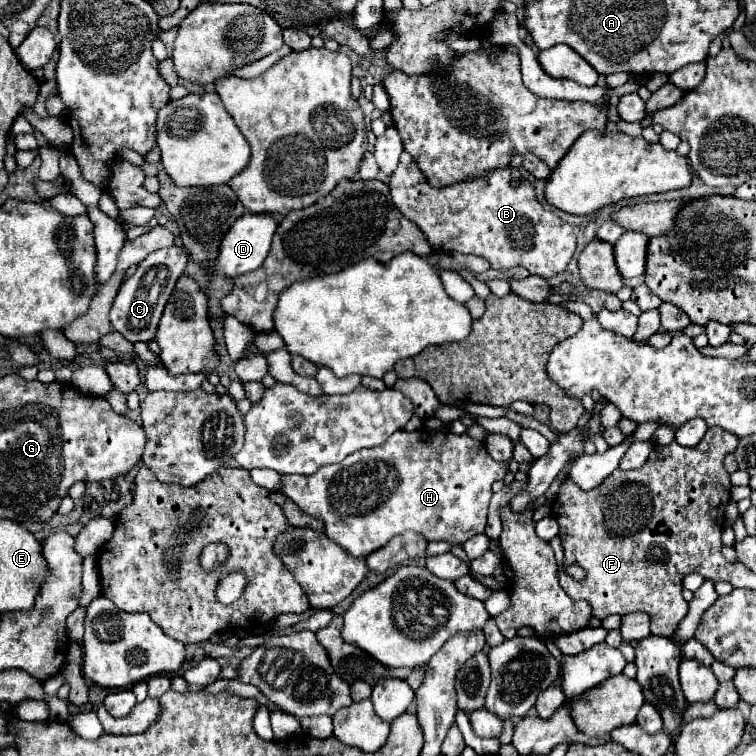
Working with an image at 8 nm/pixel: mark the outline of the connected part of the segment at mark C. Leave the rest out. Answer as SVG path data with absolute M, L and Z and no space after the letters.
M182 246L162 248L162 250L156 250L150 256L146 256L138 264L136 272L118 290L118 296L116 296L114 306L110 310L112 328L118 330L128 342L154 340L156 326L160 322L164 306L166 306L178 278L186 272L186 264L188 264L188 252Z

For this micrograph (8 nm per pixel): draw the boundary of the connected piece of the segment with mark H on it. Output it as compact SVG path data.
M398 430L382 446L358 450L340 464L322 466L310 476L282 474L282 494L292 498L306 514L322 518L326 536L342 546L350 556L368 556L402 532L418 532L428 542L444 540L448 544L464 544L476 534L484 534L492 484L508 474L508 466L494 462L484 444L468 434L452 434L450 430Z

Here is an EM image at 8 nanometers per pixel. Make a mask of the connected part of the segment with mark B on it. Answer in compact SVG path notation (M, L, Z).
M402 152L400 164L390 176L388 186L398 210L418 224L436 250L482 256L494 270L524 266L530 274L542 278L552 278L564 272L574 256L576 236L572 226L562 222L536 200L532 184L518 168L496 168L480 178L434 188L426 182L426 176L420 172L412 156Z

